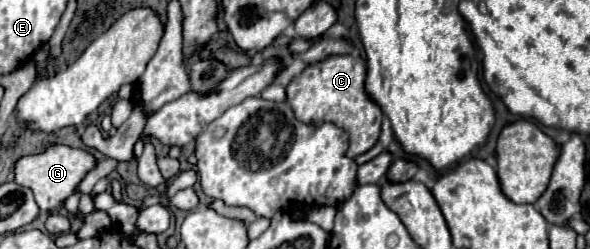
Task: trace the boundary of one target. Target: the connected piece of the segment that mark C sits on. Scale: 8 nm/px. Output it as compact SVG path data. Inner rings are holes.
M335 55L327 57L317 65L307 65L303 73L293 79L287 87L287 103L291 105L295 117L305 123L333 123L345 133L349 133L347 157L357 157L369 151L381 135L383 113L377 103L373 103L365 93L365 61L353 55Z

